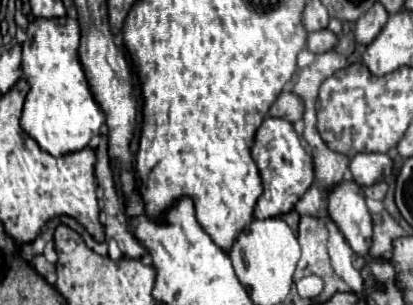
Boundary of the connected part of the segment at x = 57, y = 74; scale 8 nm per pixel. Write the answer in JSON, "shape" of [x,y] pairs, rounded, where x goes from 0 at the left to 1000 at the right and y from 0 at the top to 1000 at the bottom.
{"shape":[[[174,56],[82,62],[63,95],[68,128],[53,148],[53,226],[73,298],[58,331],[48,410],[97,475],[102,495],[150,515],[194,495],[242,436],[252,364],[232,338],[189,193],[194,82]]]}

